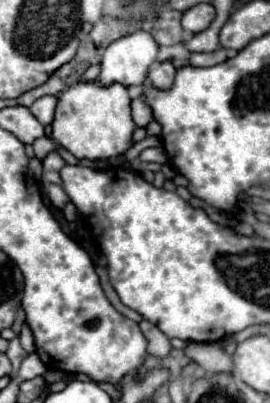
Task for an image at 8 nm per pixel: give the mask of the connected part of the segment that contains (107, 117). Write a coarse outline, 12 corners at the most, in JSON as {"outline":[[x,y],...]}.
{"outline":[[76,82],[58,96],[52,138],[76,158],[132,148],[122,84]]}

